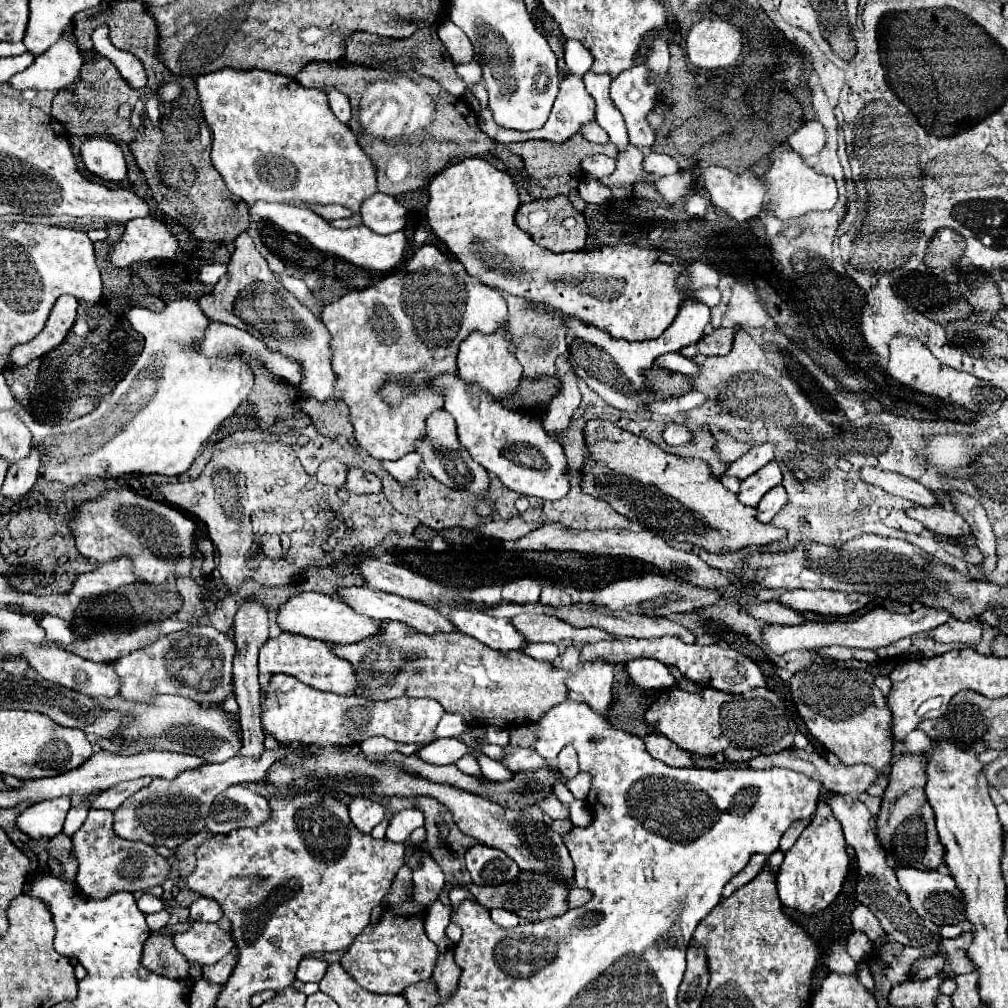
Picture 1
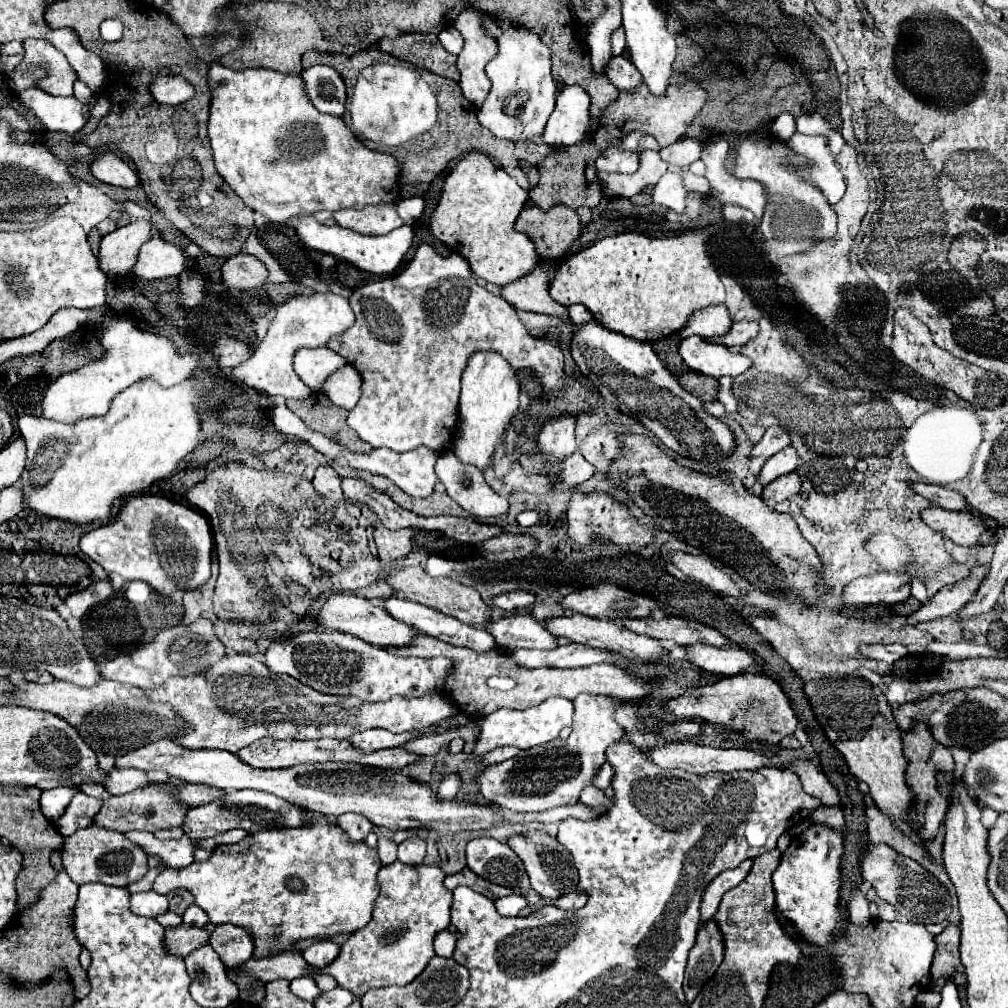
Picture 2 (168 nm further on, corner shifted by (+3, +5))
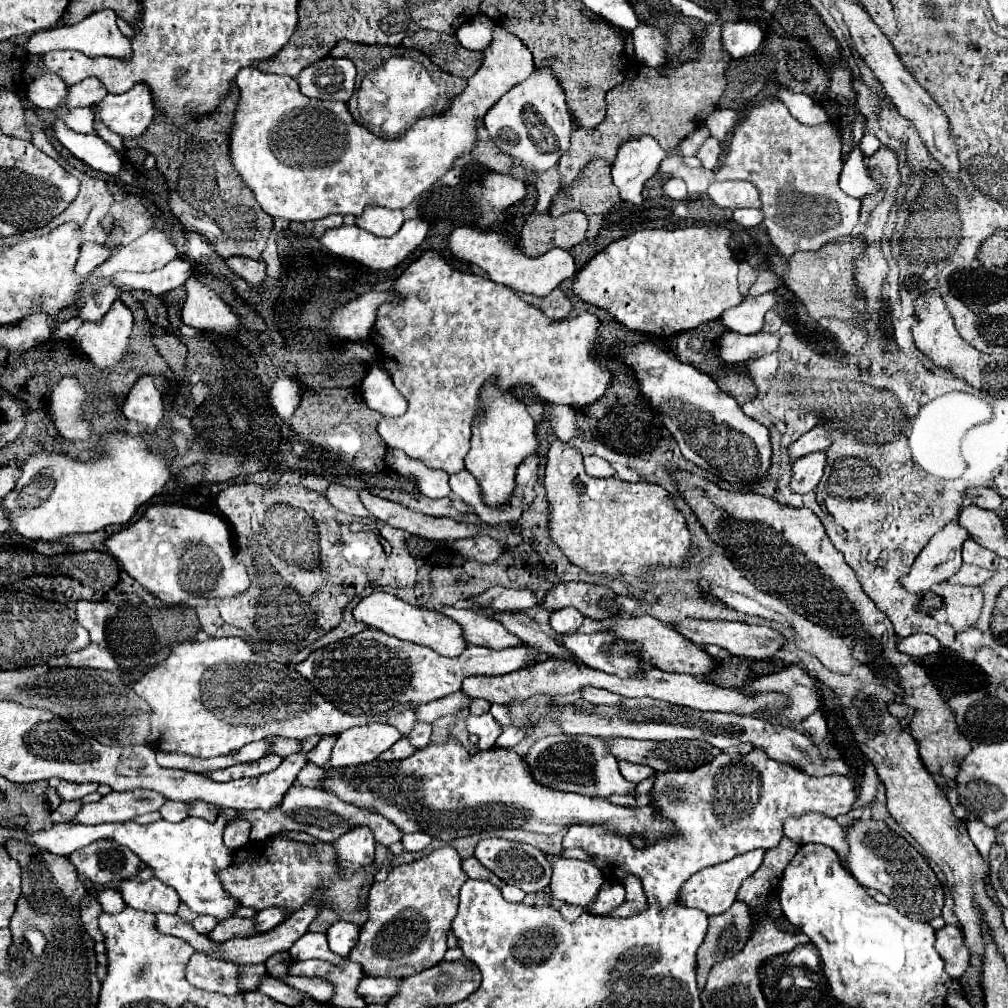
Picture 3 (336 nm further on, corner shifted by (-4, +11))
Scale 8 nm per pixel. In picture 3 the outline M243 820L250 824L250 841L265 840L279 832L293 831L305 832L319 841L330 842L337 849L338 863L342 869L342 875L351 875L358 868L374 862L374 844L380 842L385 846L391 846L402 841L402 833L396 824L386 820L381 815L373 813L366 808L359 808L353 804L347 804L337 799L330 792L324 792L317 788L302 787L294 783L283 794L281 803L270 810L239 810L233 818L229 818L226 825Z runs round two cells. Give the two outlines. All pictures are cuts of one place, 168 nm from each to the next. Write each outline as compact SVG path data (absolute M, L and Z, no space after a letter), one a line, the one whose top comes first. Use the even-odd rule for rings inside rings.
M294 783L283 794L281 803L270 810L239 810L233 818L229 818L226 825L243 820L250 824L250 841L265 840L279 832L293 831L305 832L319 841L333 843L340 838L350 828L354 826L366 825L373 832L374 840L385 846L391 846L396 842L402 841L402 833L397 829L396 824L386 820L381 815L373 813L366 808L359 808L353 804L347 804L337 799L337 796L330 792L324 792L317 788L302 787L299 783Z
M366 825L354 826L333 841L337 849L338 863L342 869L342 875L351 875L358 868L374 862L373 832Z

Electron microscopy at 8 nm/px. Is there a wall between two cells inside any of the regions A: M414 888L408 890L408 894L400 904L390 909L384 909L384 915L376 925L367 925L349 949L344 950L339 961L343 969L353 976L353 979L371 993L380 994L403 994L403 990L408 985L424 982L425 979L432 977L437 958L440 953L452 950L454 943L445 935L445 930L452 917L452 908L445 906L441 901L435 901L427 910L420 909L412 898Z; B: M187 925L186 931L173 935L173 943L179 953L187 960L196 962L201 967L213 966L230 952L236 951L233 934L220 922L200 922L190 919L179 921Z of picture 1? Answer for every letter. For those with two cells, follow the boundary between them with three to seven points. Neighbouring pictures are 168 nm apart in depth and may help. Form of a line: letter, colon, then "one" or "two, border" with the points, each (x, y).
A: two, border (426, 910), (423, 916), (424, 933), (440, 952)
B: one

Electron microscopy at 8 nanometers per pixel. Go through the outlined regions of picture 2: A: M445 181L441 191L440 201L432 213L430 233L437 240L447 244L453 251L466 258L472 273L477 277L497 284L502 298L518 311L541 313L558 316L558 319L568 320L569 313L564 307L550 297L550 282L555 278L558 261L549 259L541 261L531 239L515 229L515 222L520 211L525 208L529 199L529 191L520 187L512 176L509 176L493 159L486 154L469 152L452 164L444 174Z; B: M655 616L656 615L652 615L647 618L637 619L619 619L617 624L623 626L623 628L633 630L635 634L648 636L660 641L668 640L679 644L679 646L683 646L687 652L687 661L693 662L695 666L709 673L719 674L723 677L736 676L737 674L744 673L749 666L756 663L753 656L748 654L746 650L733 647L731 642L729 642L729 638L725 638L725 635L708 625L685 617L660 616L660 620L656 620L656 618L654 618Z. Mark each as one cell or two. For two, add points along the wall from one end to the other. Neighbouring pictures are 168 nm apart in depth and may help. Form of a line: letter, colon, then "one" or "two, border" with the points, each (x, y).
A: two, border (540, 260), (537, 266), (528, 273), (499, 286)
B: two, border (731, 646), (715, 646), (698, 642), (685, 647)

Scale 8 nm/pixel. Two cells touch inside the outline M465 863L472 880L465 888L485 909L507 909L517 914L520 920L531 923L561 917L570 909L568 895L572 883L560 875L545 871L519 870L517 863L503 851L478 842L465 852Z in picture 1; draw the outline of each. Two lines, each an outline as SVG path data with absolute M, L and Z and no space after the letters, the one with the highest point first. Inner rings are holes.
M478 842L465 852L465 863L472 883L477 886L502 885L520 873L517 863L503 851Z
M520 870L516 879L496 886L477 886L471 882L466 889L473 894L479 905L485 909L507 909L517 914L520 920L538 923L547 919L555 919L565 914L570 905L568 902L569 891L572 883L564 880L560 875L552 875L545 871Z

